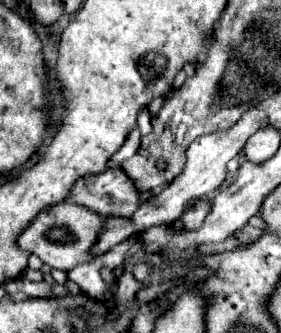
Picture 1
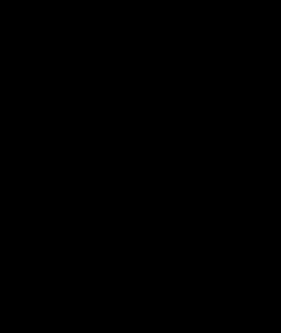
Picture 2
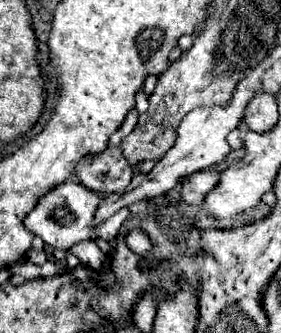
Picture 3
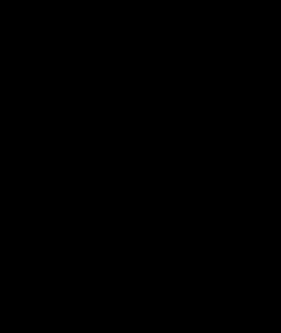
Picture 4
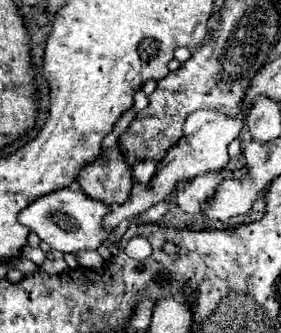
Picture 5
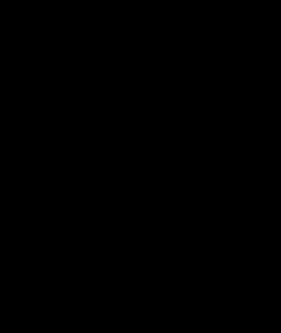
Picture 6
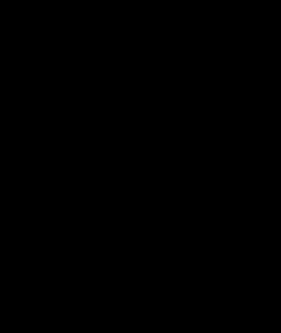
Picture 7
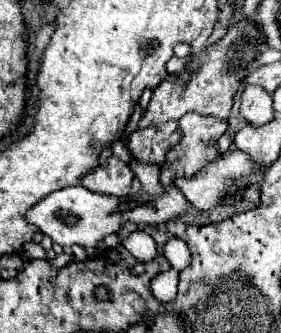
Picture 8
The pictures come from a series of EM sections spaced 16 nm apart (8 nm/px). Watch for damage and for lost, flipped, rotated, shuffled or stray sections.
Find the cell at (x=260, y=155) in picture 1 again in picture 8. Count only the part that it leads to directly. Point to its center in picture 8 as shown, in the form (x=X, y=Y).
(x=256, y=101)

